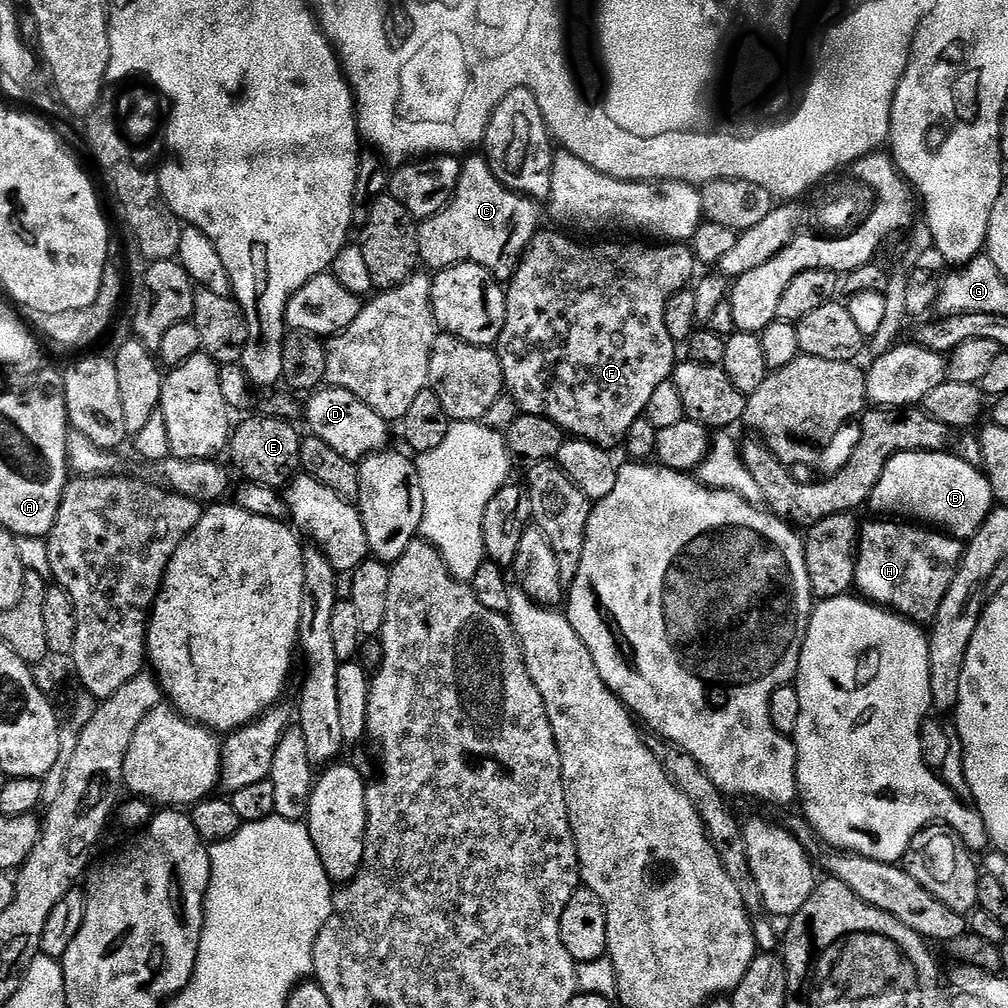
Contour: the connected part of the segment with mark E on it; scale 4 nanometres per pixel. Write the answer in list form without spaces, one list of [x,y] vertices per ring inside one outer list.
[[[275,414],[268,416],[252,416],[235,425],[230,441],[230,453],[236,468],[245,477],[245,481],[254,484],[264,484],[277,490],[287,489],[297,474],[301,471],[300,446],[302,435],[292,425],[291,419]]]

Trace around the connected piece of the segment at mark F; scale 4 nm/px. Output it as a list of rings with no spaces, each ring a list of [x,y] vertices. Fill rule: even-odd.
[[[563,231],[537,232],[528,251],[512,279],[507,281],[506,318],[508,324],[502,330],[500,339],[494,345],[504,370],[504,387],[507,395],[512,396],[525,416],[545,416],[550,418],[559,428],[563,428],[569,437],[589,440],[591,444],[612,446],[615,440],[623,441],[627,437],[630,426],[638,422],[647,413],[650,398],[654,398],[654,390],[662,386],[672,375],[677,363],[677,341],[670,338],[670,330],[666,330],[666,306],[668,299],[674,294],[685,291],[693,283],[697,275],[698,263],[693,249],[684,242],[640,242],[644,244],[579,244],[571,240],[571,235]]]

